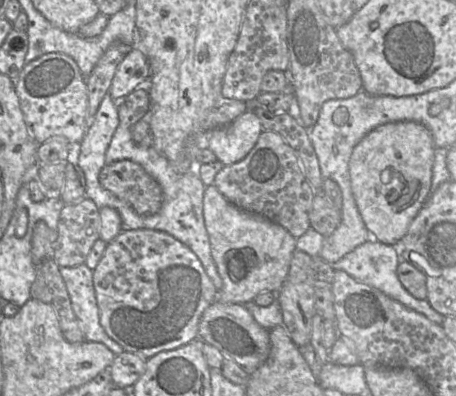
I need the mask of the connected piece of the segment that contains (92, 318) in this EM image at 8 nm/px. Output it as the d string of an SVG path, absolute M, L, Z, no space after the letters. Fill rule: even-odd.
M83 263L75 267L60 267L59 271L66 285L74 314L84 333L85 341L103 343L115 355L123 353L124 349L107 335L100 324L93 270Z

